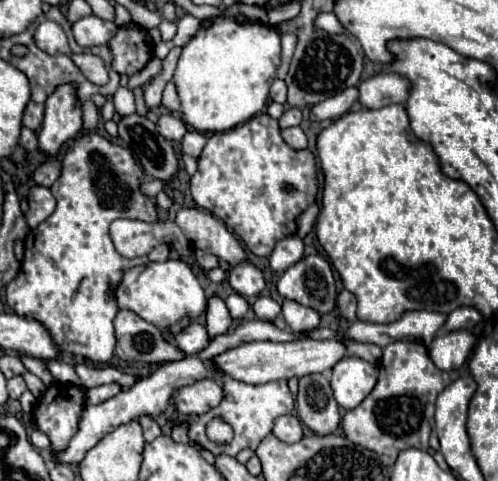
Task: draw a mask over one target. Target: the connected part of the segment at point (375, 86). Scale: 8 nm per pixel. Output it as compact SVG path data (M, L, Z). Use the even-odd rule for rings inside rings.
M381 73L359 83L359 101L369 109L391 103L405 103L411 93L411 81L397 73Z

